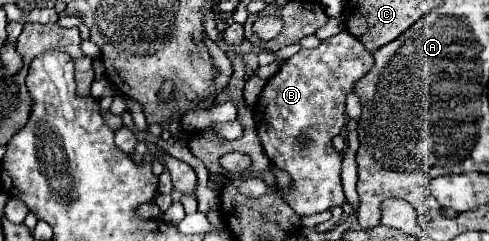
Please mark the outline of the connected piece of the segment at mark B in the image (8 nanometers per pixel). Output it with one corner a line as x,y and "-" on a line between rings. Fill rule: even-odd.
341,32
313,50
301,48
285,60
275,76
271,76
255,104
257,136
269,160
291,176
289,190
281,192
269,186
269,194
285,200
299,216
317,214
331,206
343,206
345,194
341,186
341,154
335,152
331,140
345,126
345,100
353,84
373,66
373,54
349,32

